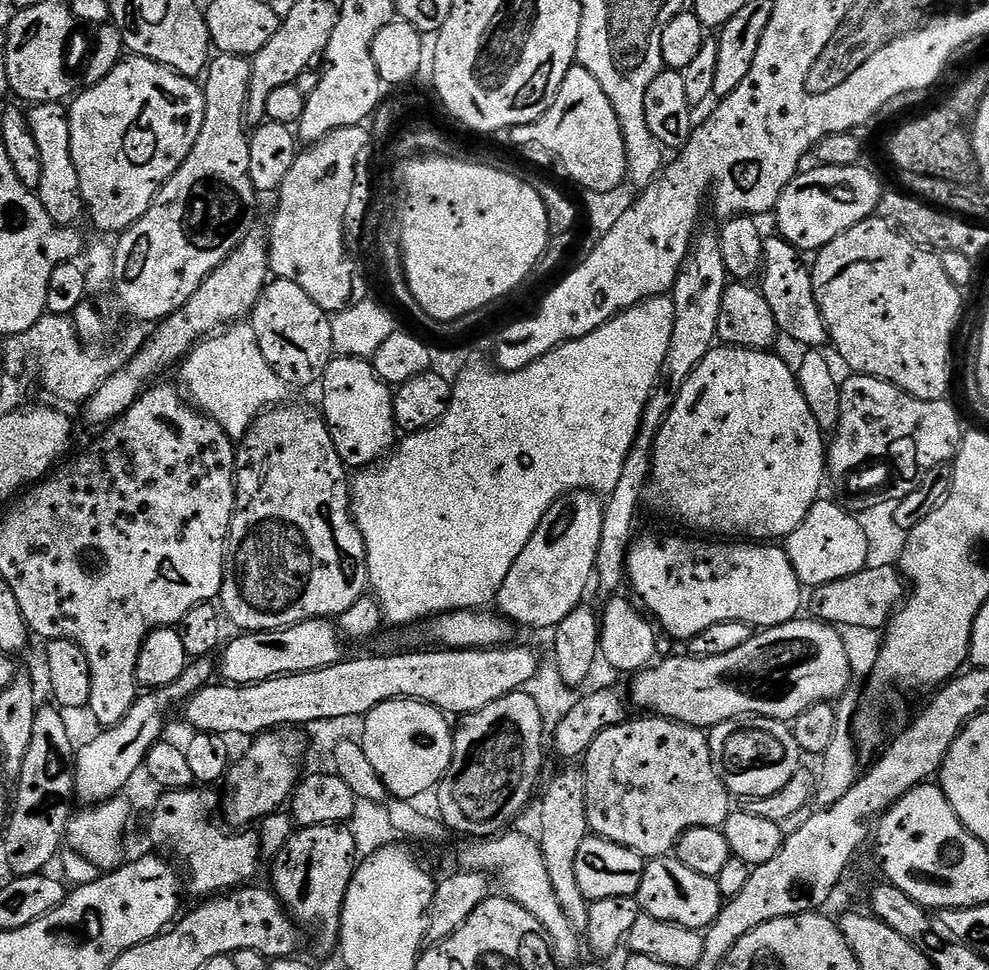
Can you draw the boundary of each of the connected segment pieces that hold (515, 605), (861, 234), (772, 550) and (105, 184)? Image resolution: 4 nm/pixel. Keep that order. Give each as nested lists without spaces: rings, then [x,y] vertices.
[[[592,490],[568,492],[560,500],[556,500],[550,510],[546,510],[538,530],[534,530],[530,542],[526,542],[522,554],[518,554],[518,562],[510,566],[510,574],[506,574],[506,582],[495,598],[494,604],[499,615],[511,620],[516,626],[525,624],[528,628],[552,630],[562,622],[562,618],[566,618],[566,614],[585,603],[584,595],[588,592],[588,583],[591,585],[594,580],[598,542],[602,542],[605,501],[596,496],[599,495]]]
[[[869,218],[850,226],[850,230],[838,234],[838,238],[834,238],[834,242],[830,242],[825,248],[815,253],[813,260],[816,261],[811,261],[810,267],[814,298],[818,302],[820,313],[828,327],[831,347],[836,347],[837,354],[852,367],[851,371],[861,376],[873,376],[879,380],[890,382],[919,400],[945,399],[949,395],[948,383],[952,380],[952,368],[948,365],[948,359],[952,356],[952,335],[956,332],[956,323],[960,320],[960,311],[964,308],[964,300],[960,297],[963,296],[961,289],[956,288],[954,282],[950,282],[946,270],[942,270],[940,256],[935,251],[921,246],[915,239],[909,238],[903,231],[890,226],[887,219]]]
[[[644,536],[629,548],[627,583],[632,583],[633,590],[640,595],[639,603],[661,629],[664,627],[670,635],[687,642],[717,622],[742,622],[752,625],[753,629],[763,630],[785,624],[801,615],[802,585],[783,547],[768,542],[712,543],[716,544],[687,540],[684,536]]]
[[[134,55],[121,59],[120,64],[114,66],[114,70],[110,70],[110,74],[106,74],[106,78],[102,78],[102,82],[85,87],[83,90],[85,92],[80,97],[77,95],[71,101],[68,108],[68,121],[70,122],[70,154],[74,158],[75,168],[78,169],[78,186],[82,186],[82,198],[84,199],[86,216],[87,219],[92,219],[94,227],[101,228],[104,232],[123,234],[133,224],[137,224],[140,221],[142,214],[146,214],[146,210],[152,204],[152,199],[156,197],[158,186],[167,182],[182,166],[182,162],[186,162],[190,150],[194,150],[194,142],[198,142],[198,134],[202,134],[204,94],[201,85],[195,79],[181,76],[180,73],[175,72],[175,70],[168,68],[164,64]]]

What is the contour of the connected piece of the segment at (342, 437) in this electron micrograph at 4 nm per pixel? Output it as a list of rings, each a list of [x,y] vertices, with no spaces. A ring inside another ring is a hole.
[[[336,356],[326,366],[322,387],[324,387],[322,415],[328,424],[330,438],[334,438],[334,450],[338,450],[344,465],[352,470],[363,470],[383,461],[393,451],[398,440],[392,401],[394,392],[389,384],[376,373],[372,363],[368,360],[360,360],[356,356]]]

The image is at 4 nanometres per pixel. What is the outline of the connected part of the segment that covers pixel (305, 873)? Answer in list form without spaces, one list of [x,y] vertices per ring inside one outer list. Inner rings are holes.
[[[323,824],[293,831],[290,842],[274,858],[272,884],[277,898],[297,925],[317,928],[328,944],[335,945],[340,934],[340,911],[346,890],[358,867],[353,829],[339,824]]]

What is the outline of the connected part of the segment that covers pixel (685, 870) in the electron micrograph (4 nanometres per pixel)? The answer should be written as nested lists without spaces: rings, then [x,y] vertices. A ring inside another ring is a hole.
[[[672,854],[652,858],[645,863],[642,886],[638,886],[635,898],[643,915],[697,930],[708,929],[726,903],[713,877],[697,874],[690,870],[690,866],[682,866],[682,862]]]

